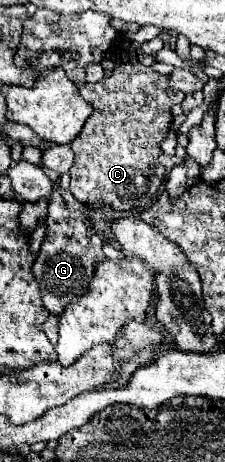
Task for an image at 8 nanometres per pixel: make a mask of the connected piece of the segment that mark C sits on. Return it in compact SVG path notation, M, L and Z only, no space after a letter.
M128 62L118 64L116 70L102 82L84 84L80 88L80 94L88 104L92 104L94 112L86 120L80 136L70 142L74 150L74 166L70 168L70 192L76 196L76 200L84 204L104 204L120 212L142 212L156 202L156 196L160 196L160 186L166 176L166 170L158 160L158 156L162 154L160 144L170 132L170 108L176 100L184 98L184 92L170 90L168 76L156 74L150 66L144 66L140 62Z

